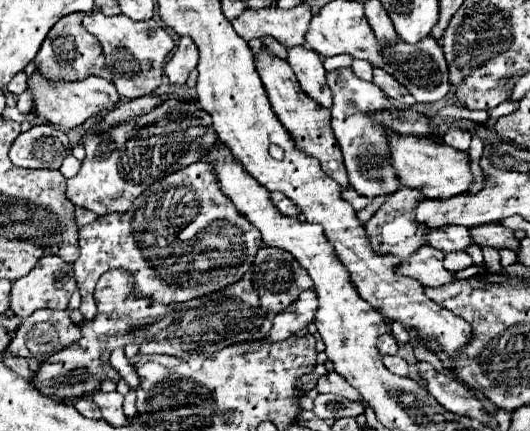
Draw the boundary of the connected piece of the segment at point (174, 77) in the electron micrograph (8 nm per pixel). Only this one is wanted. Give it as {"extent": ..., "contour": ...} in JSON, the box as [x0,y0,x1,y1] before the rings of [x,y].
{"extent":[165,37,199,85],"contour":[[[181,37],[179,45],[175,47],[175,53],[171,55],[171,59],[165,65],[165,75],[169,79],[171,85],[185,85],[189,73],[197,67],[199,61],[199,51],[193,43],[193,39],[189,37]]]}

